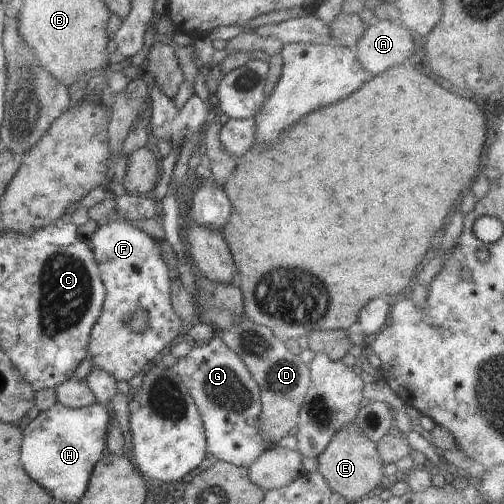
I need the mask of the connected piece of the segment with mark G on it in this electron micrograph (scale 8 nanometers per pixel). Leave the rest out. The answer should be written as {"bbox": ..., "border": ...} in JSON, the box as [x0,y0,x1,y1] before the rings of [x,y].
{"bbox":[173,335,267,469],"border":[[[218,335],[205,344],[194,344],[190,354],[178,359],[173,370],[181,376],[198,407],[205,428],[207,452],[219,461],[248,469],[267,449],[267,444],[259,429],[259,417],[263,412],[260,387],[244,361]]]}

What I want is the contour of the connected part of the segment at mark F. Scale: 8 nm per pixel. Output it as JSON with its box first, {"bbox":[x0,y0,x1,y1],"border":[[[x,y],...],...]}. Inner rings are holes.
{"bbox":[87,219,181,382],"border":[[[116,219],[102,227],[97,227],[87,242],[97,260],[98,270],[107,290],[102,312],[91,330],[91,342],[87,348],[87,354],[92,356],[92,369],[105,370],[115,378],[116,382],[117,380],[129,381],[169,351],[172,340],[180,334],[181,318],[174,312],[171,305],[175,274],[162,256],[157,241],[138,228],[132,221]],[[142,310],[147,314],[147,319],[143,329],[135,331],[129,322]]]}

